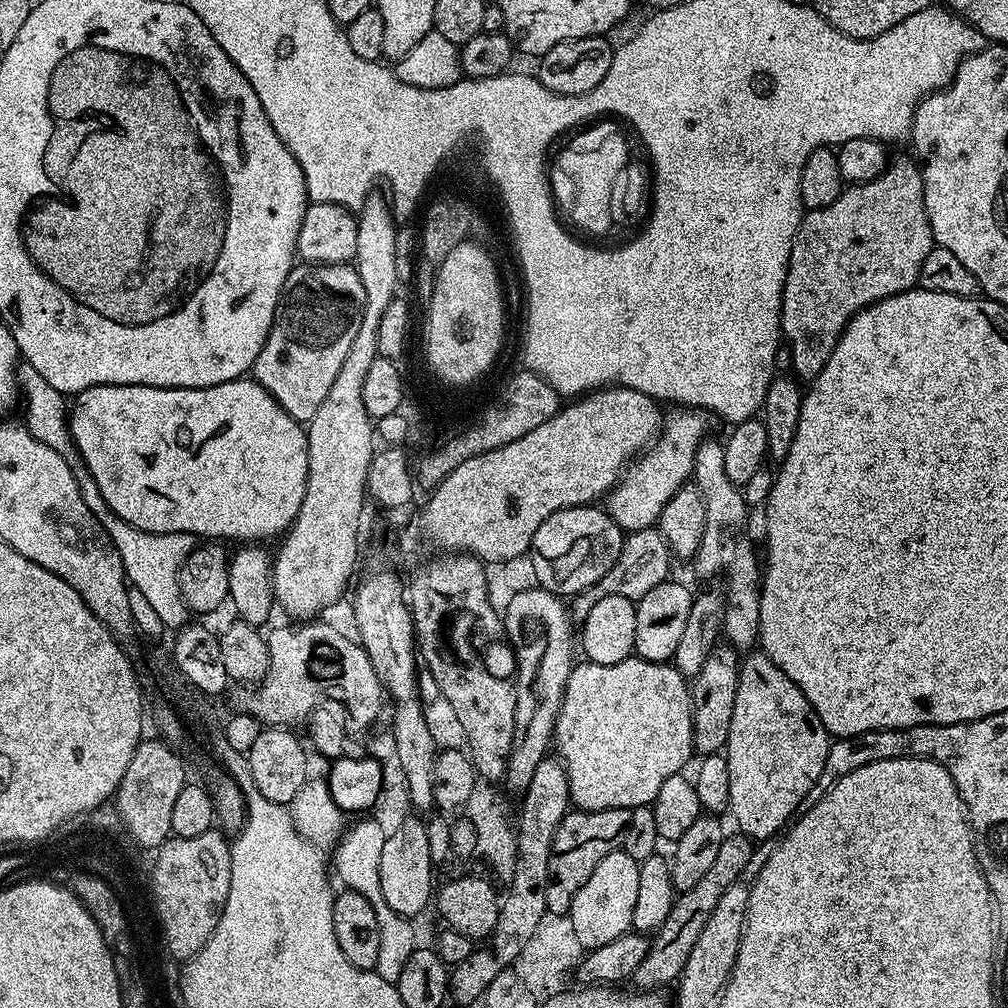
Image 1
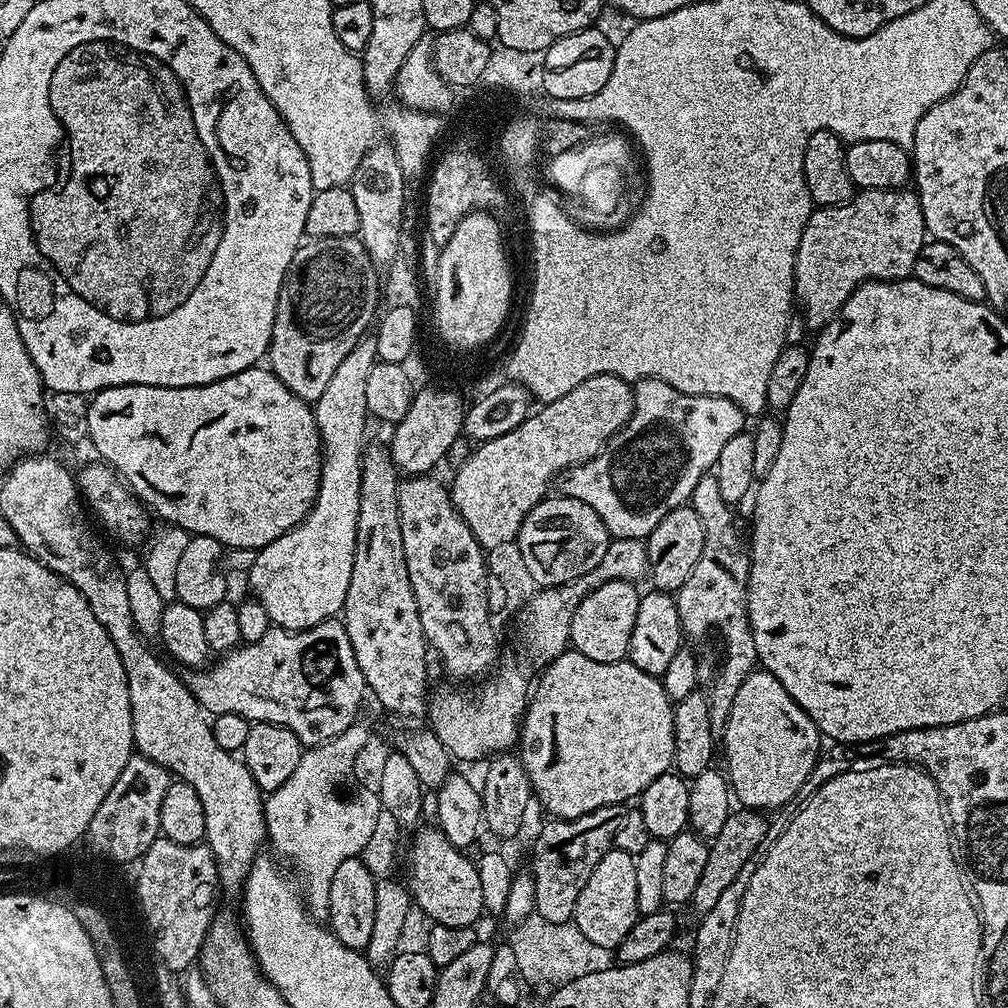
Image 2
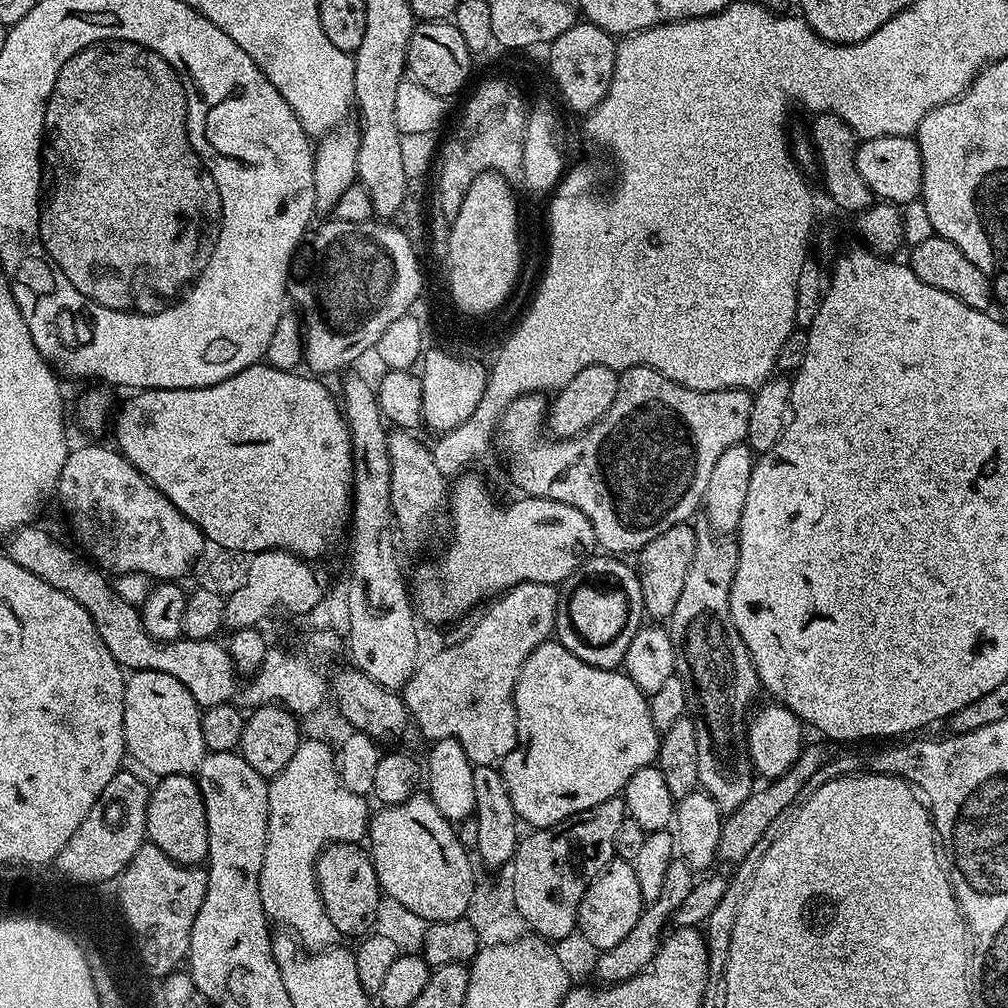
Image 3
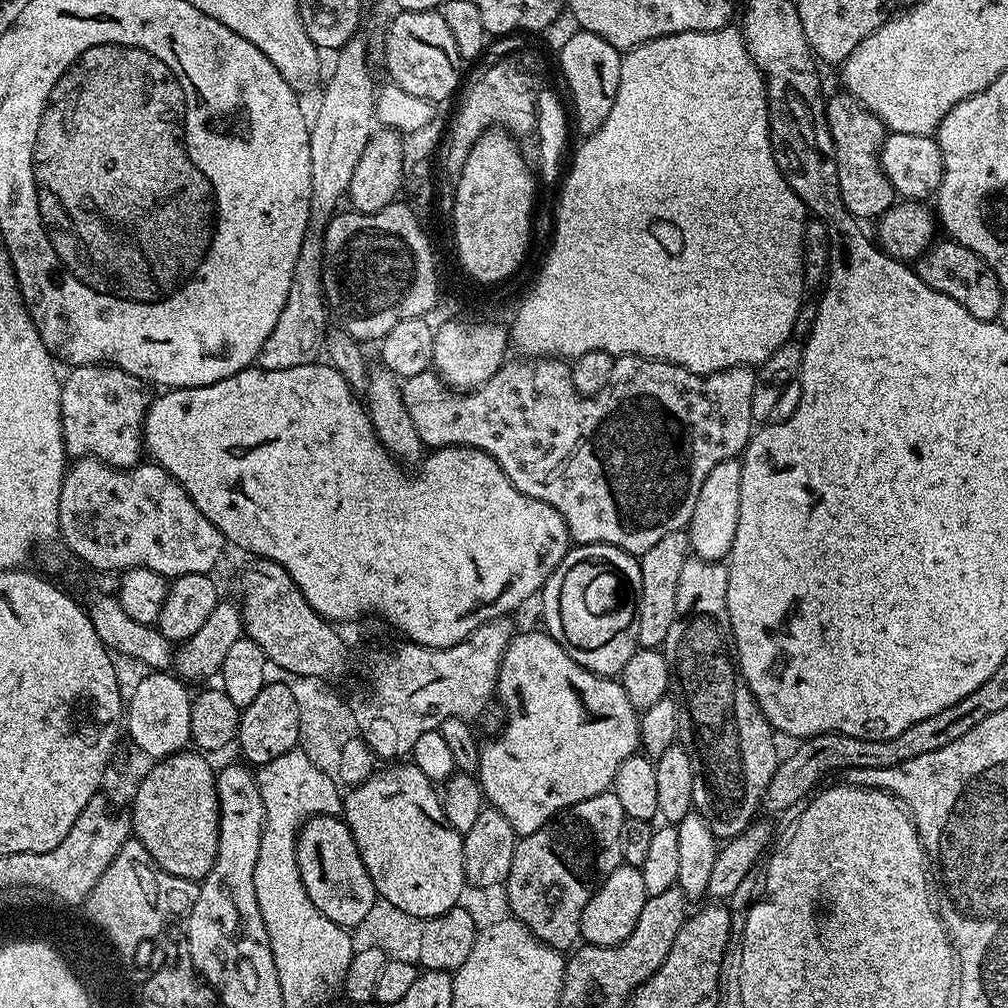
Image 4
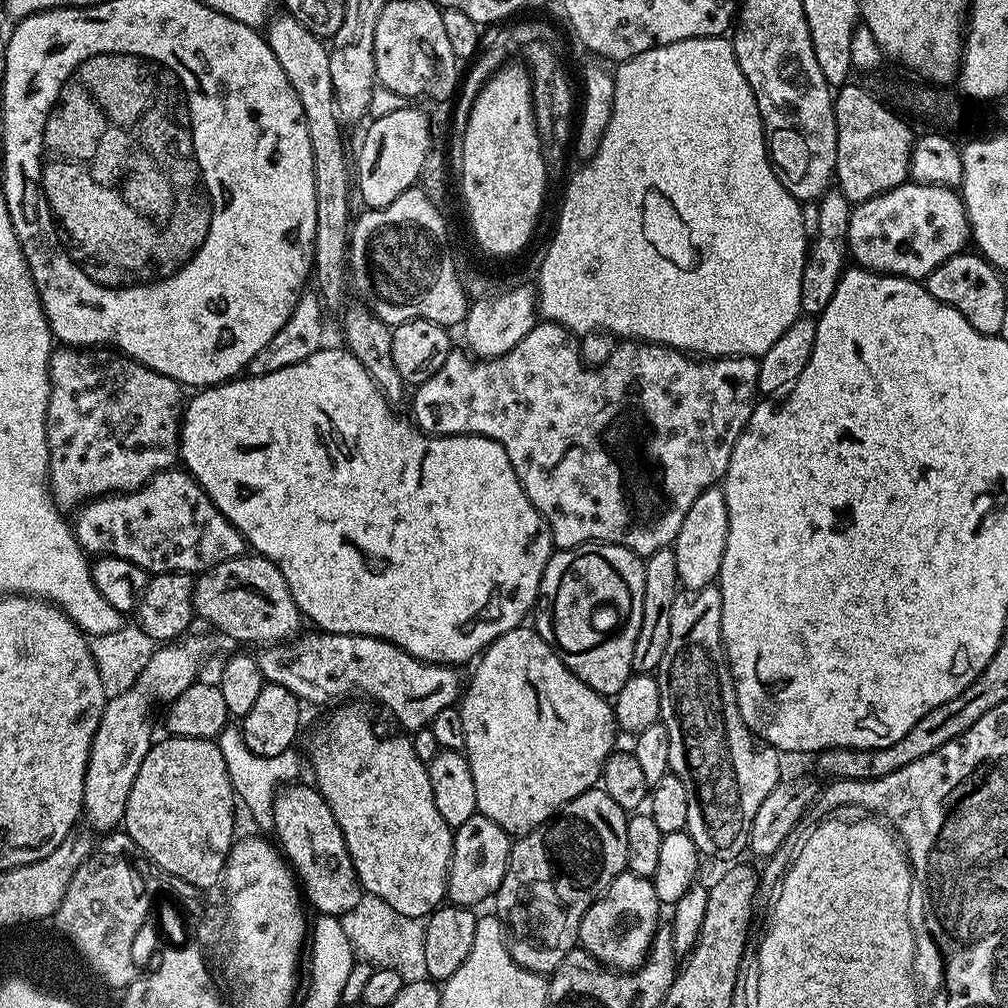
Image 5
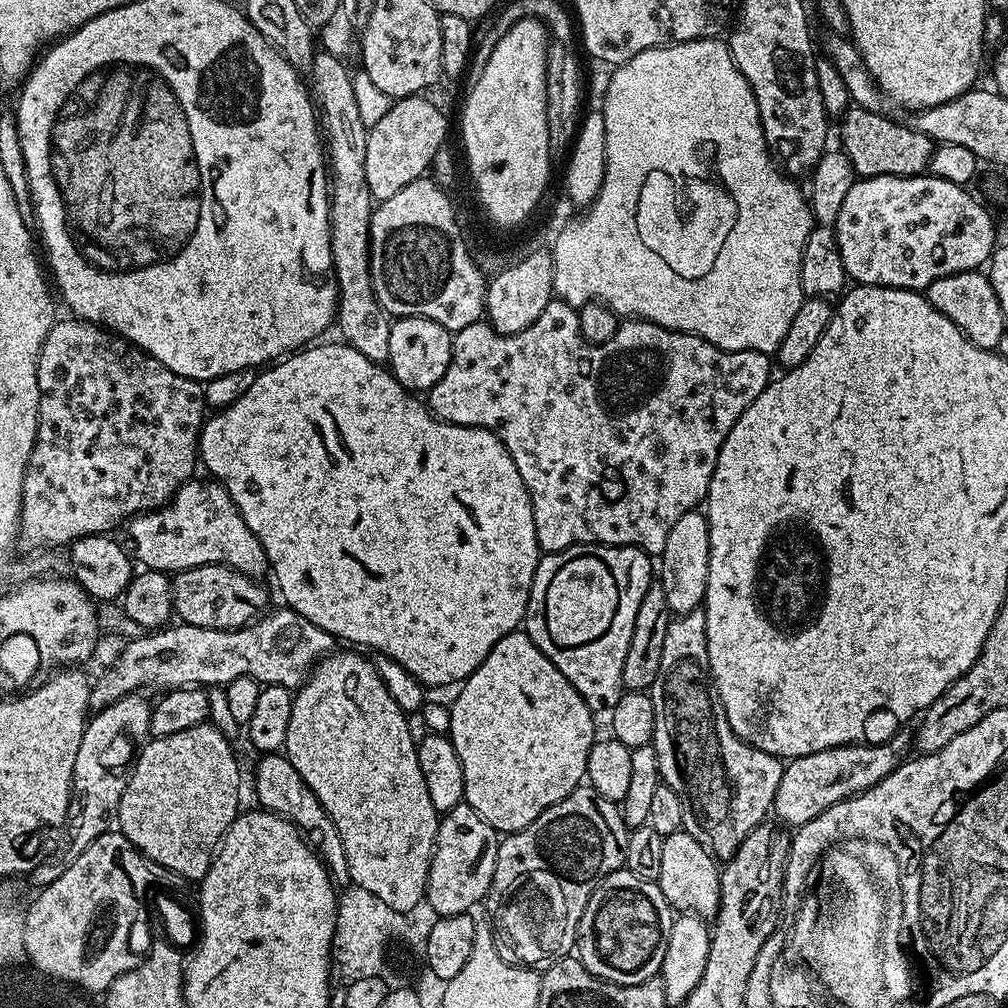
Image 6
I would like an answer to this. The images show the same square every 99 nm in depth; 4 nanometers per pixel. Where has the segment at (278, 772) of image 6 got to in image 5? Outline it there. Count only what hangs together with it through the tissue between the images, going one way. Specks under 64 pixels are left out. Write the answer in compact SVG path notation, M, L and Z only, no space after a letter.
M289 782L274 798L271 831L276 832L279 851L298 877L307 903L325 916L341 917L358 906L362 895L360 879L354 870L346 838L330 814L330 806L311 783Z

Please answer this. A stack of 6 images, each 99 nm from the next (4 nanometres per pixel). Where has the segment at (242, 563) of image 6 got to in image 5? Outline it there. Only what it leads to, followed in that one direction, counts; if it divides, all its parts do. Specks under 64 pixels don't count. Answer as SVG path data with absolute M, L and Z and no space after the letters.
M176 466L167 472L157 472L154 478L133 492L97 496L75 516L76 541L85 553L96 558L126 558L149 574L199 574L218 562L226 562L246 552L242 533L220 513L218 506L214 506L200 483Z

